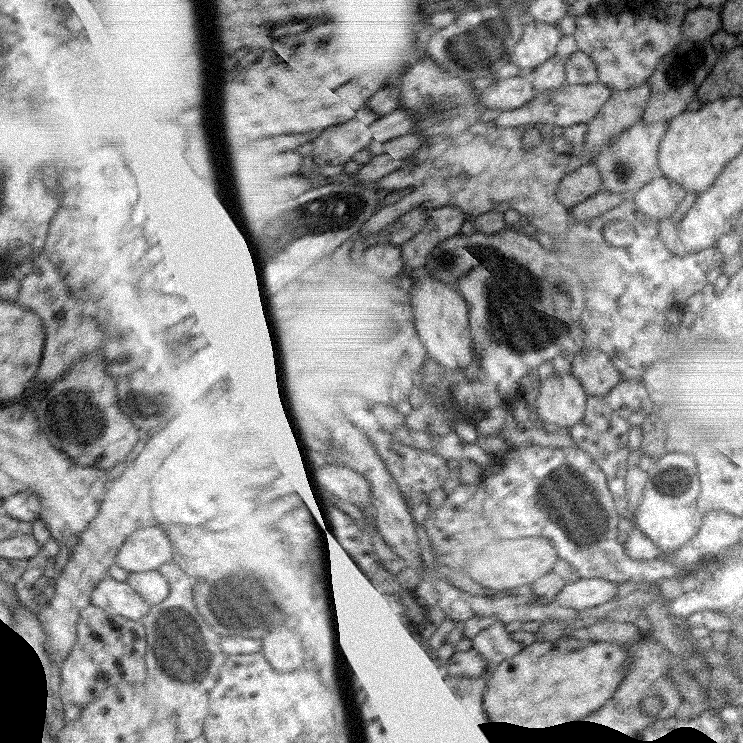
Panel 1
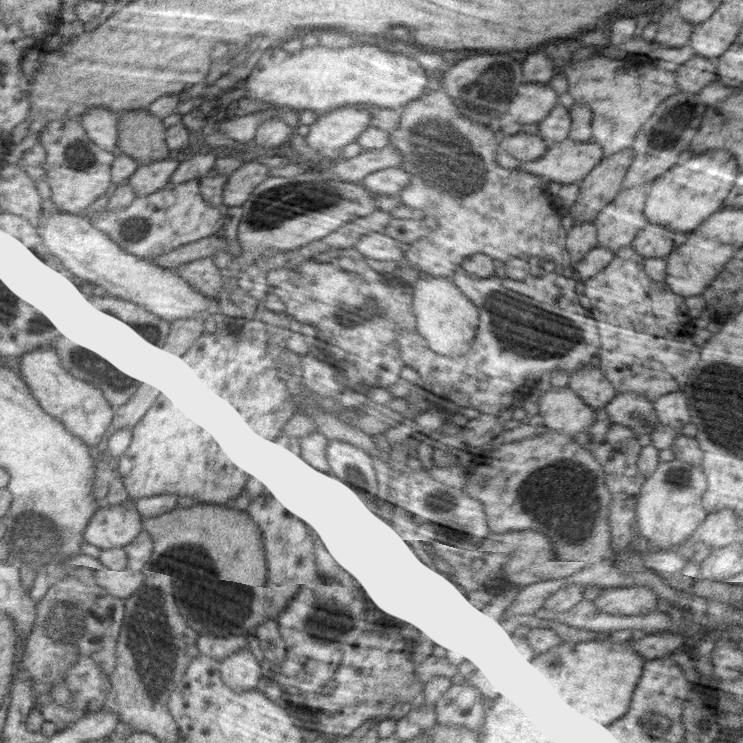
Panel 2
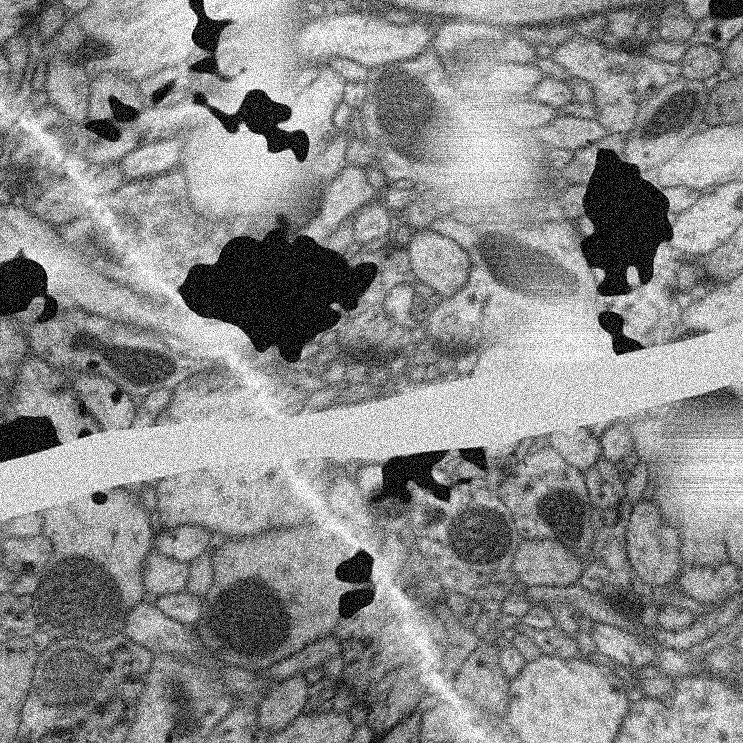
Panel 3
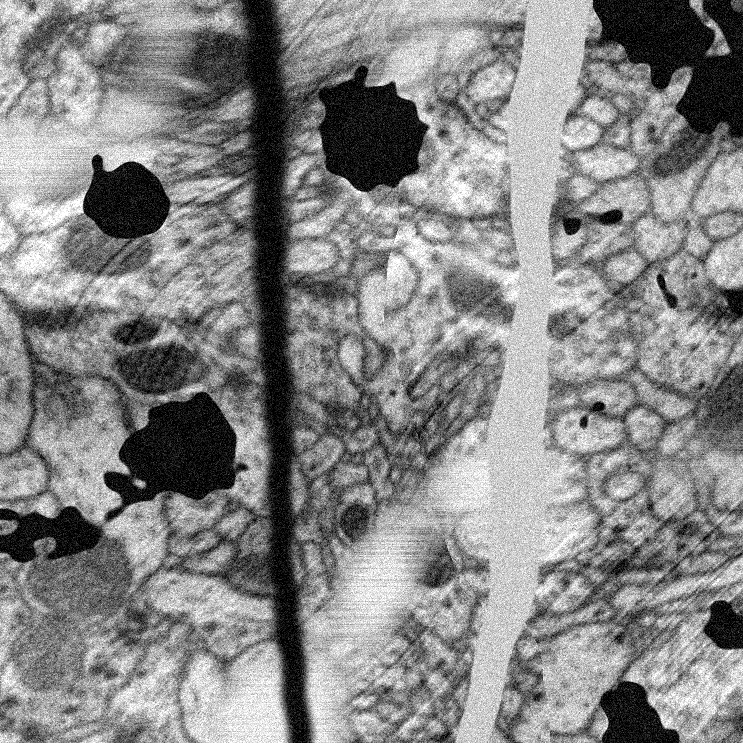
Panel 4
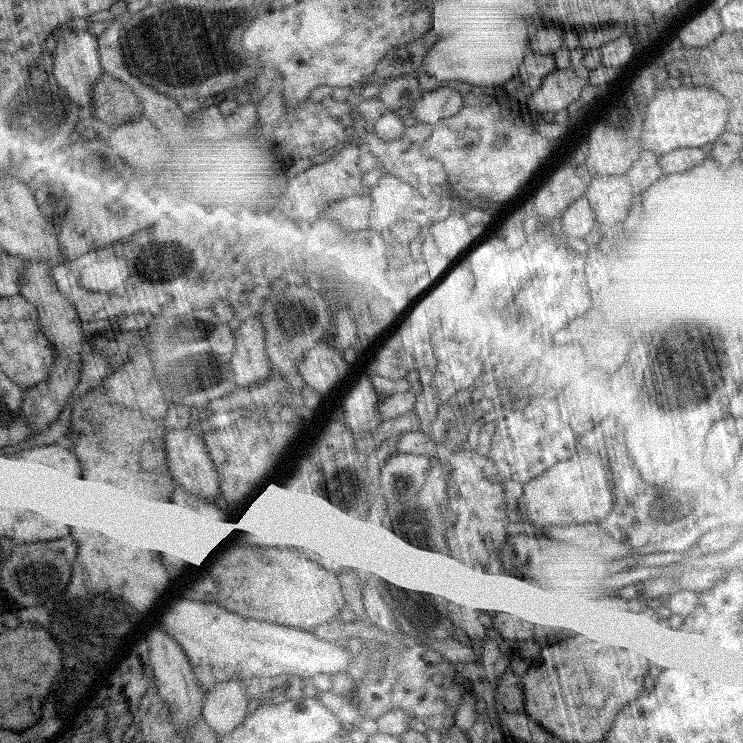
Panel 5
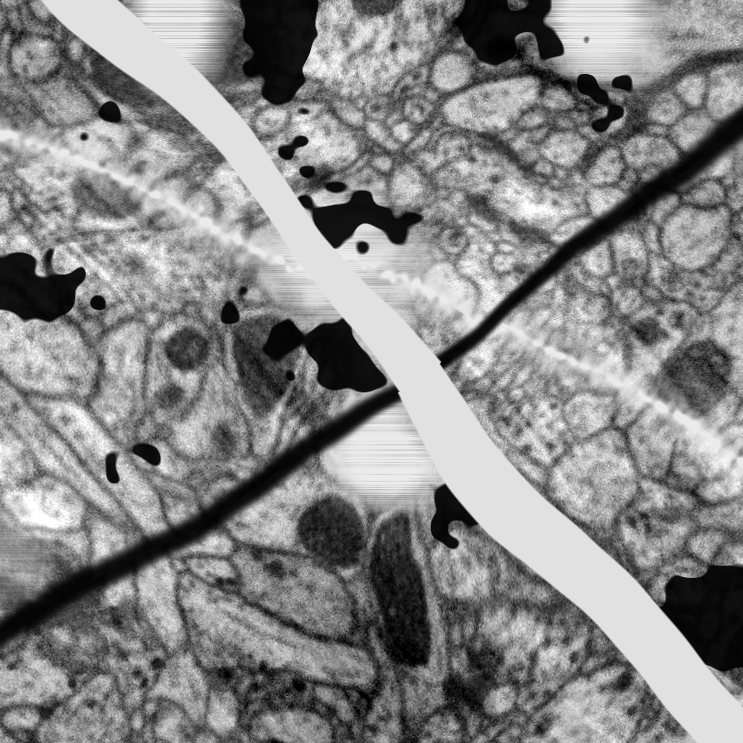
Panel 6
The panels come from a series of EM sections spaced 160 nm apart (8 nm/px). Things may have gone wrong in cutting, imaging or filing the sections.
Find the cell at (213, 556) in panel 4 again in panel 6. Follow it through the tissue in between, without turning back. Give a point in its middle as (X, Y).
(218, 572)

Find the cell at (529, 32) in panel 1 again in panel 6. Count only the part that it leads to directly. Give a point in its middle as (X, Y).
(563, 149)

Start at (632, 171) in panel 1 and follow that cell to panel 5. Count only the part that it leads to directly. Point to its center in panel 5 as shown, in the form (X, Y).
(610, 198)

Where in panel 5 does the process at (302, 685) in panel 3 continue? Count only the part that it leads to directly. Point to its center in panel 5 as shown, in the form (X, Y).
(223, 708)

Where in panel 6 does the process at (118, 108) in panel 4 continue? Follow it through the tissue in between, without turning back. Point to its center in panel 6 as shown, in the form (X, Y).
(62, 102)

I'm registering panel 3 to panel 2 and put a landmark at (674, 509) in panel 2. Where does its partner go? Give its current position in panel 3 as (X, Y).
(652, 560)

